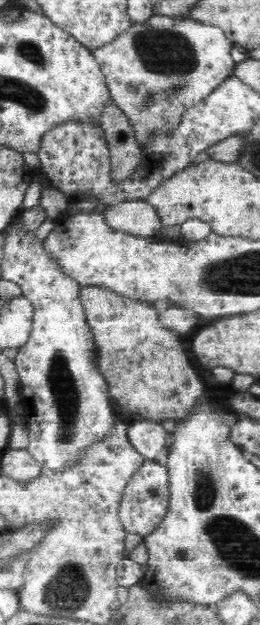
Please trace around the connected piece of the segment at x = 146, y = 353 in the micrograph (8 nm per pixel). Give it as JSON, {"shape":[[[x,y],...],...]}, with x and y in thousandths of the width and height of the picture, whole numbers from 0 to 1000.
{"shape":[[[377,458],[319,461],[304,480],[365,541],[381,594],[423,619],[446,667],[500,675],[712,667],[715,658],[781,632],[781,610],[742,590],[688,539],[612,517],[612,496],[565,483]]]}

